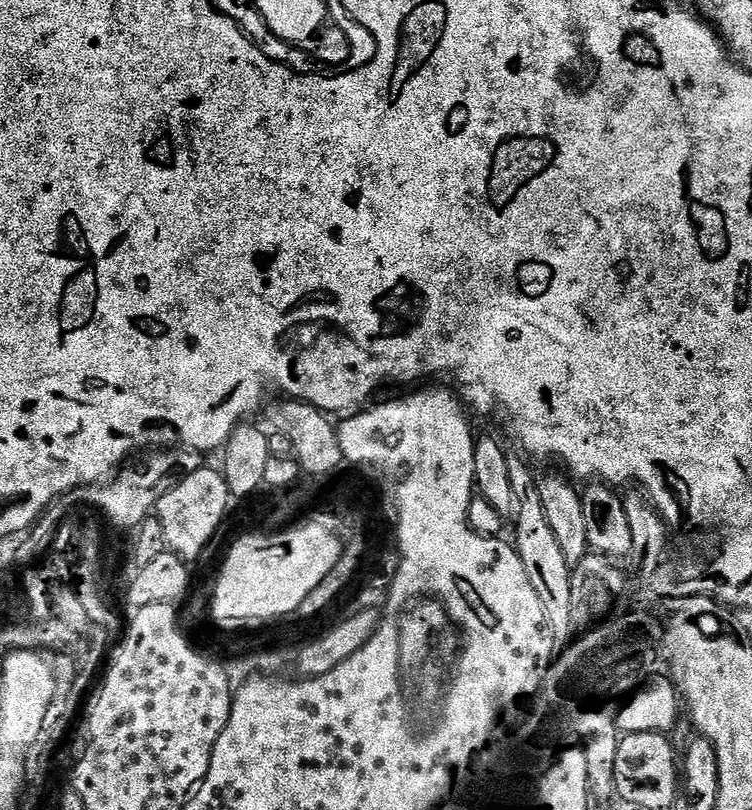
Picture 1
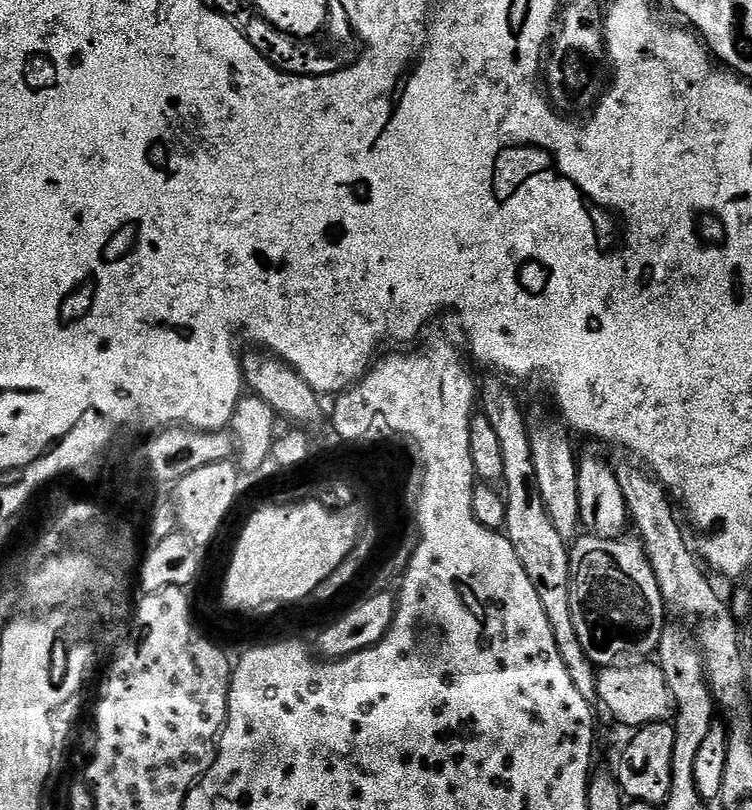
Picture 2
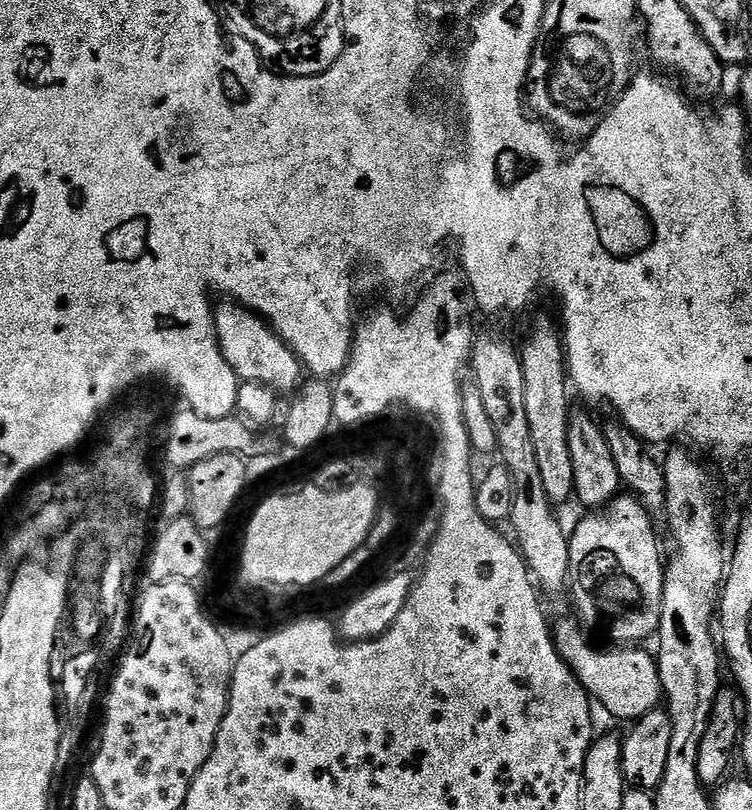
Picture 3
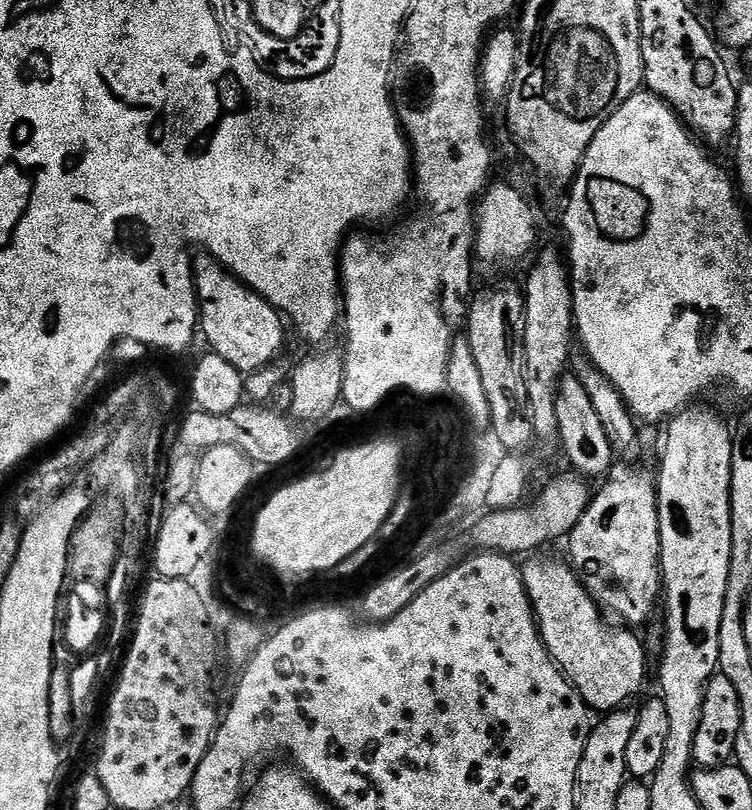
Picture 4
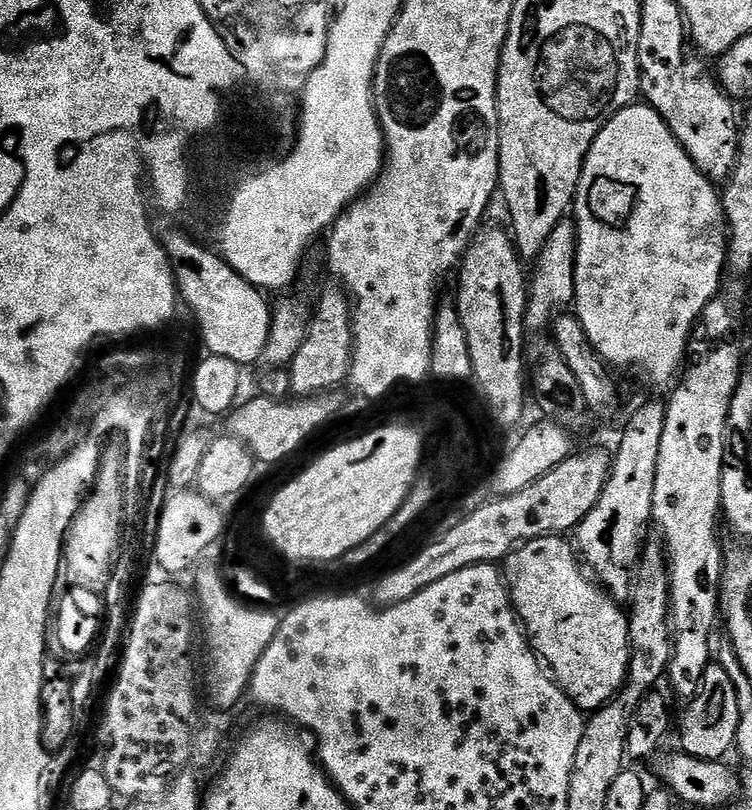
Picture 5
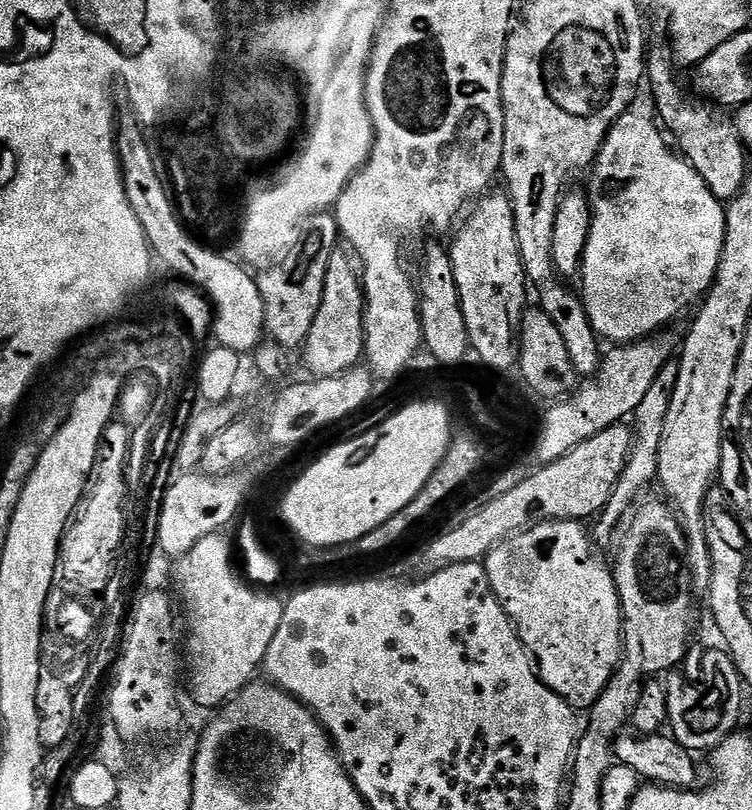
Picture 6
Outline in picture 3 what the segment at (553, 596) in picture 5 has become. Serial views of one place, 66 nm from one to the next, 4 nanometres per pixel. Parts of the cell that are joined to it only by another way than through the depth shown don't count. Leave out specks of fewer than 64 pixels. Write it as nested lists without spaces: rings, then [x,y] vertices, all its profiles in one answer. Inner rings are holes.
[[[575,619],[555,621],[554,639],[556,649],[564,663],[572,669],[580,685],[597,705],[600,704],[612,716],[635,722],[647,712],[654,711],[661,703],[660,669],[657,661],[648,652],[640,652],[636,646],[616,646],[613,652],[599,652],[588,645],[585,629]]]

